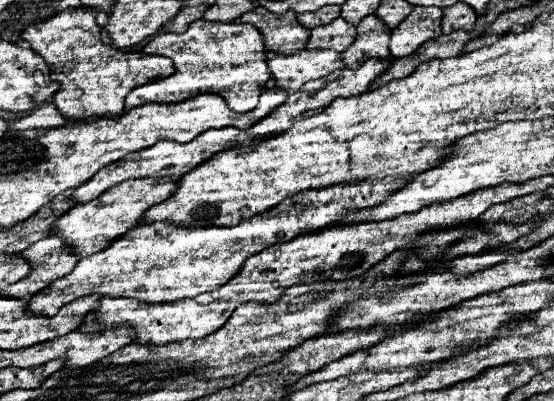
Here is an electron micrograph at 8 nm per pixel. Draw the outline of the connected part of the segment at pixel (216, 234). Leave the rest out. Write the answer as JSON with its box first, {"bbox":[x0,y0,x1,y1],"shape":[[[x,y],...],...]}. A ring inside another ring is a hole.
{"bbox":[30,176,410,316],"shape":[[[404,176],[400,180],[352,184],[350,196],[340,196],[328,204],[300,204],[288,198],[276,208],[243,220],[233,227],[208,226],[204,222],[185,226],[167,222],[140,225],[110,244],[106,250],[82,258],[72,274],[52,282],[44,292],[38,292],[30,300],[30,312],[56,316],[64,304],[70,304],[72,300],[88,294],[102,294],[112,298],[126,296],[142,302],[176,302],[182,298],[194,298],[232,280],[248,256],[262,252],[272,244],[288,242],[304,232],[320,232],[332,224],[338,224],[344,212],[374,208],[376,204],[382,204],[392,192],[396,192],[396,188],[402,188],[408,180],[410,178]]]}

